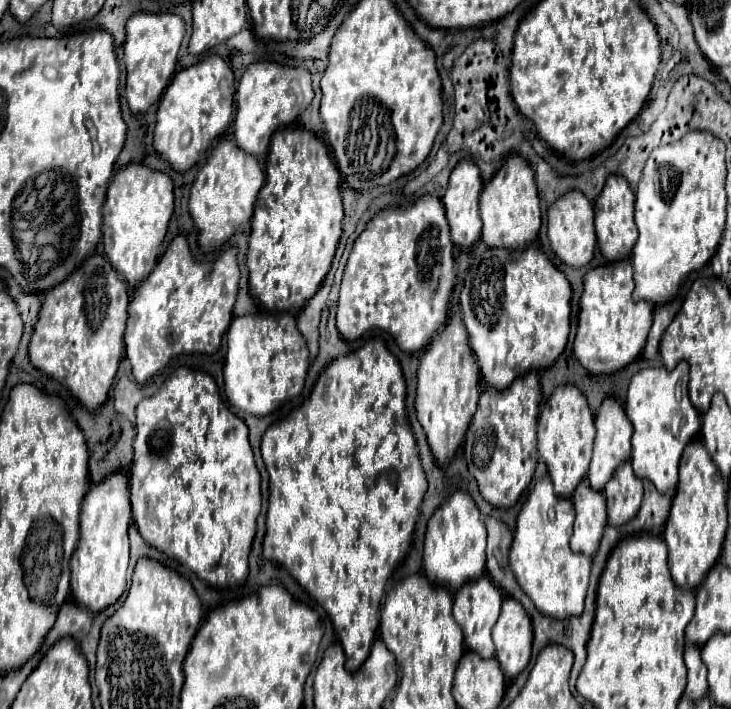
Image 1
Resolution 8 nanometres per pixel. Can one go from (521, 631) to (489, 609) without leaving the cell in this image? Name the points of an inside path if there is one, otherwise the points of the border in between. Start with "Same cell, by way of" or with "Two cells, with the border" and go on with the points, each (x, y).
Two cells, with the border (494, 657), (496, 648), (492, 639), (492, 629), (495, 622), (499, 619), (504, 596)

